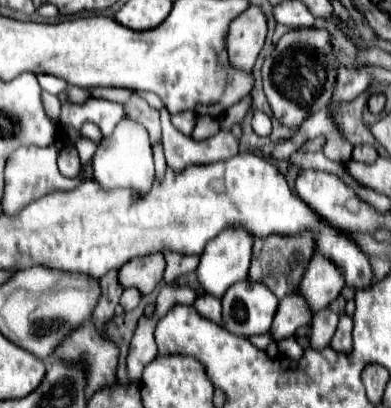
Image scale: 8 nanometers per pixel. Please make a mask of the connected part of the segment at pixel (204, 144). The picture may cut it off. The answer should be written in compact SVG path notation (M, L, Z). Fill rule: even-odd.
M161 110L163 128L163 148L167 166L173 170L183 170L189 164L211 164L217 160L227 160L239 152L239 142L230 131L220 130L215 136L205 140L193 140L181 134L169 124L169 112Z

